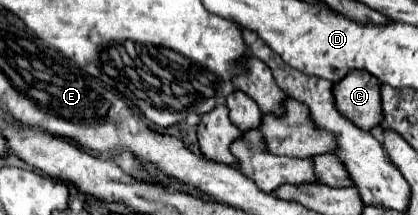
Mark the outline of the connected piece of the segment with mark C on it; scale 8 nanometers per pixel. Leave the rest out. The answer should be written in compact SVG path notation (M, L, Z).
M354 70L344 82L334 84L334 98L340 114L354 122L360 130L372 130L382 124L380 82L368 72Z

